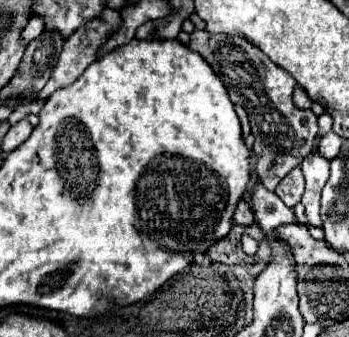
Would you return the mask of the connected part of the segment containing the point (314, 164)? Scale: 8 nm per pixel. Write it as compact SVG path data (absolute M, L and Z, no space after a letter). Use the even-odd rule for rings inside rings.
M315 150L303 159L300 169L305 179L302 205L306 209L308 223L320 227L320 193L330 177L330 162Z

